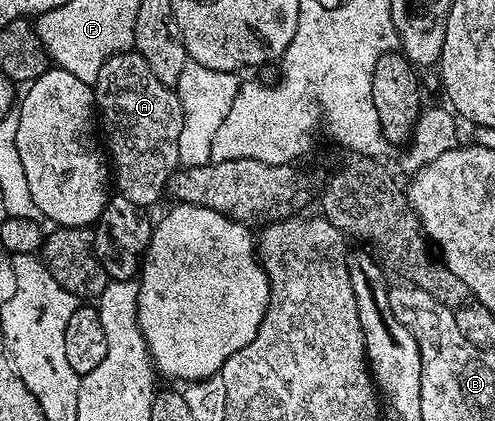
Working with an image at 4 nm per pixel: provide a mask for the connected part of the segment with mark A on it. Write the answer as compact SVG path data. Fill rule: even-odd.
M136 49L103 61L99 77L91 86L116 190L136 207L149 209L161 194L166 194L169 179L179 167L183 105L177 92L151 73L151 65Z

